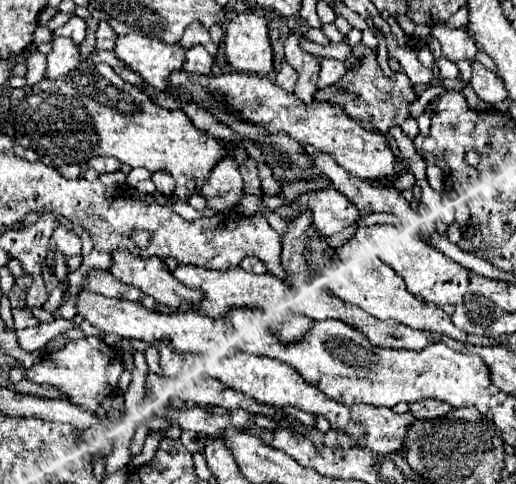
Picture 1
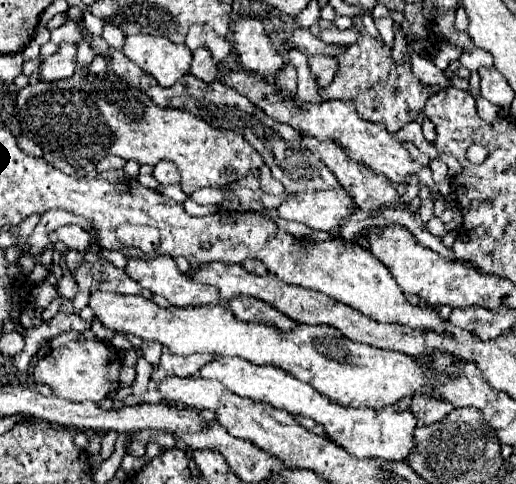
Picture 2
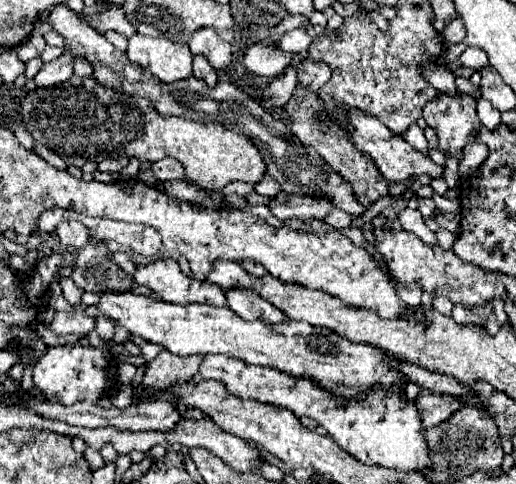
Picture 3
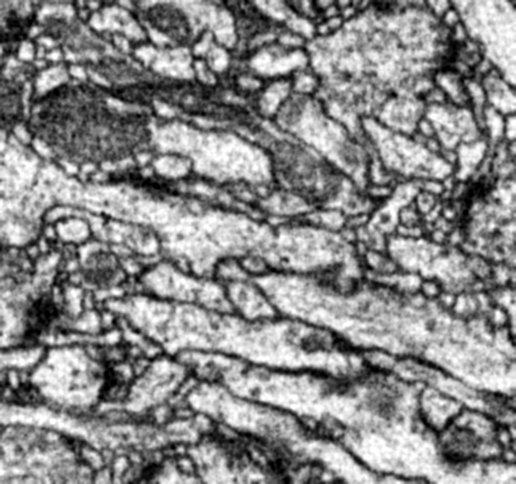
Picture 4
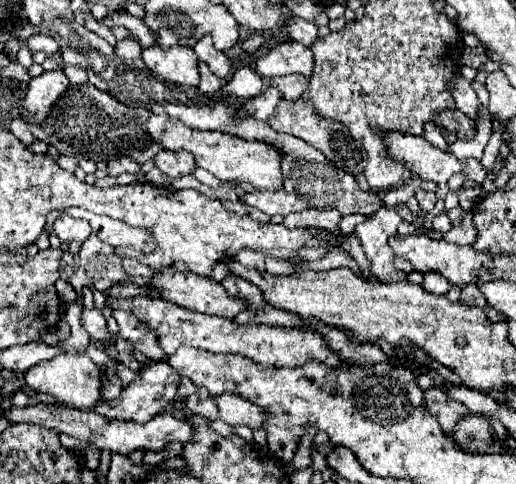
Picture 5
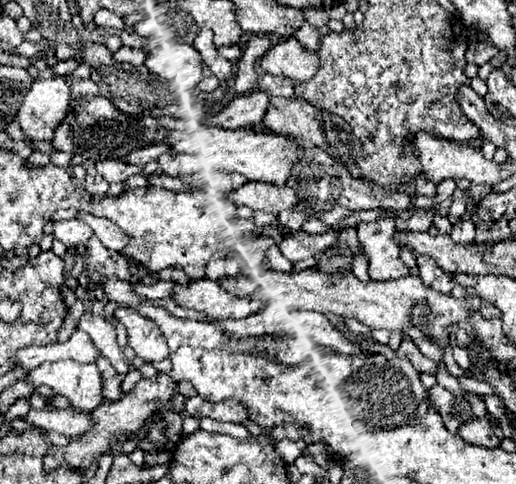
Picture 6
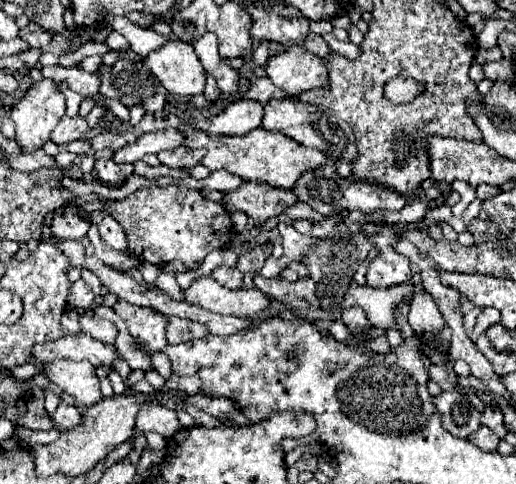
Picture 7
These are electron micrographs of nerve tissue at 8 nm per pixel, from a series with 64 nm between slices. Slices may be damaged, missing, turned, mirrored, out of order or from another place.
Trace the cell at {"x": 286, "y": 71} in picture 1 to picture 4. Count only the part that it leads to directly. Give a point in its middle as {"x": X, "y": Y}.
{"x": 278, "y": 91}

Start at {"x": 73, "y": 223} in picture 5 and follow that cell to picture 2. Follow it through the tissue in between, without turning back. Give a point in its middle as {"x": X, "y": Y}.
{"x": 75, "y": 238}

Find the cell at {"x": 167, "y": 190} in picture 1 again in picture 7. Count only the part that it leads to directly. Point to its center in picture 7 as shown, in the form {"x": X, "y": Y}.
{"x": 180, "y": 158}

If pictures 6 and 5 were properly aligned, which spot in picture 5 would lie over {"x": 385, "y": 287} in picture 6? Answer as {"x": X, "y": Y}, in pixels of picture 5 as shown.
{"x": 386, "y": 290}

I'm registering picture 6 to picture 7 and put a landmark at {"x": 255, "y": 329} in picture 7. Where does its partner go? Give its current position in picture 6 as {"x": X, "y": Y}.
{"x": 257, "y": 332}

